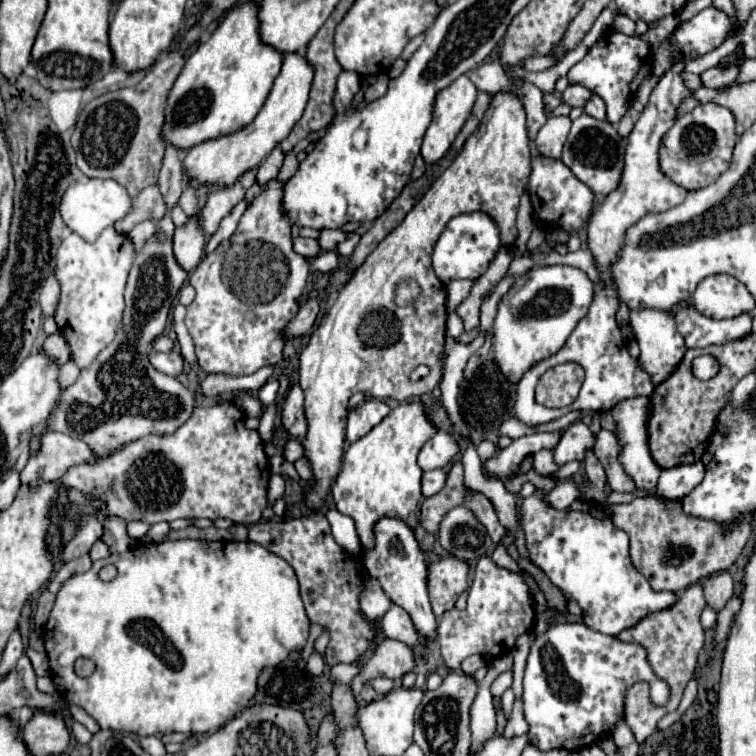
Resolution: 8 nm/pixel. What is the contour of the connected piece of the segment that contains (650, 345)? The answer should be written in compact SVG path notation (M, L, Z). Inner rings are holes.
M633 310L631 328L633 328L637 344L641 348L639 366L643 368L643 372L647 372L651 376L653 386L659 386L679 366L679 360L683 360L683 352L687 352L687 346L675 328L673 314L659 312L659 310Z

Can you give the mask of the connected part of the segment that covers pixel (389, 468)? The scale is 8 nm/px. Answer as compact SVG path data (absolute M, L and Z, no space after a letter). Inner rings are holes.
M365 400L363 404L359 404L355 410L349 412L347 440L353 444L347 448L343 456L341 472L333 484L333 498L335 508L341 514L347 514L355 520L363 548L373 546L371 530L381 516L395 516L405 520L417 508L423 496L421 494L423 470L417 464L417 456L419 448L423 448L423 444L431 440L435 432L437 426L429 420L423 402L407 402L391 410L383 400Z

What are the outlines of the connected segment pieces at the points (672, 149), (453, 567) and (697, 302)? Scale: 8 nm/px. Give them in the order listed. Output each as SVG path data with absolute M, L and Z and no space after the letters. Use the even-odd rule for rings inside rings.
M701 104L695 110L683 114L675 126L663 136L659 148L661 172L685 190L697 190L713 184L731 162L735 146L735 118L731 110L717 104Z
M455 556L441 558L429 566L429 598L433 614L441 616L455 606L461 592L469 588L469 564Z
M713 274L699 282L693 294L693 306L707 318L735 318L755 306L747 288L729 274Z

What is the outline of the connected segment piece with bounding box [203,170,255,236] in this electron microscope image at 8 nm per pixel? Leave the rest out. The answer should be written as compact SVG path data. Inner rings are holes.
M247 170L239 180L227 188L213 188L211 194L207 196L207 204L203 206L203 228L205 234L211 236L215 234L219 222L223 216L231 212L235 204L239 204L245 198L247 188L255 182L255 172Z

